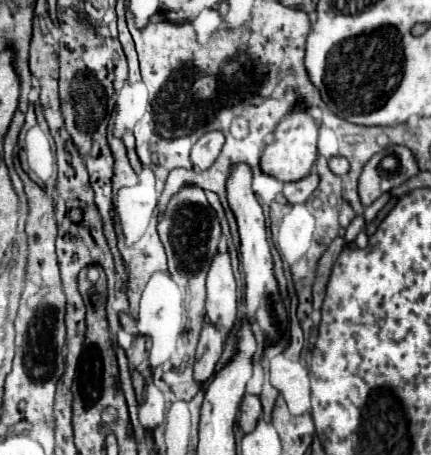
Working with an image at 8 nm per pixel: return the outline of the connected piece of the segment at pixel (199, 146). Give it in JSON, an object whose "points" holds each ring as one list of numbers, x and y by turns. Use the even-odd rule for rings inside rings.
{"points":[[222,131,204,133,204,135,196,141,196,145,192,147,190,159,192,159,192,163,194,163,194,169,198,169,198,171,208,169,208,167,218,159,218,155,220,155,220,151,222,151,222,147,224,147,224,141,226,141,226,137,224,137]]}

